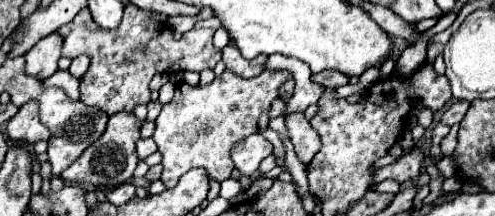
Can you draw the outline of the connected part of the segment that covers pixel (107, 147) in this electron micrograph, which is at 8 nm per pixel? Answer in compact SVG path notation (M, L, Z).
M117 113L109 117L105 133L87 151L83 151L83 155L61 173L61 177L67 181L83 181L91 185L119 185L127 181L133 177L139 161L135 153L139 129L141 129L141 121L137 121L133 113Z

